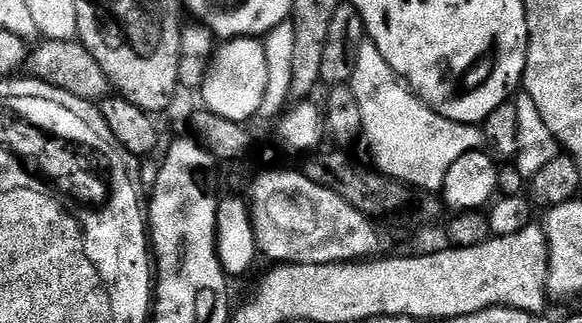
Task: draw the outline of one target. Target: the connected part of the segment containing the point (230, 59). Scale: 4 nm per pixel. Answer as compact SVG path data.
M258 38L229 39L220 42L215 48L215 54L211 56L211 68L201 88L203 95L202 106L212 111L218 117L228 118L229 121L246 124L247 119L255 119L261 109L261 97L265 97L266 85L266 61L265 49Z

